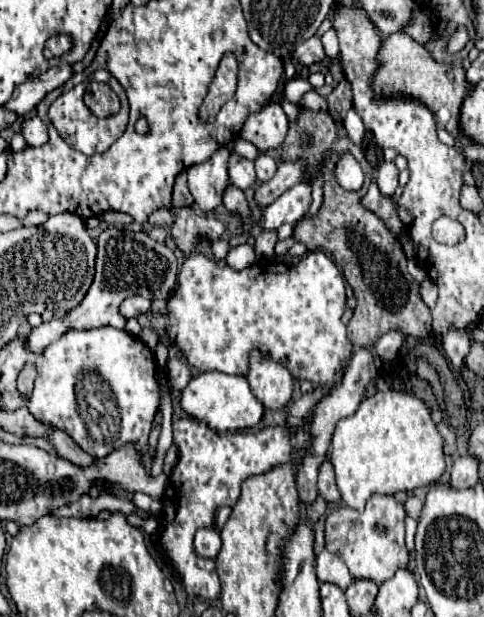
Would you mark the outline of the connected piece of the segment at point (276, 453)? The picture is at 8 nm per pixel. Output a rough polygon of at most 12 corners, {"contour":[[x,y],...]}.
{"contour":[[173,422],[179,462],[159,544],[187,594],[219,596],[195,530],[239,484],[291,462],[283,426],[219,434]]}

